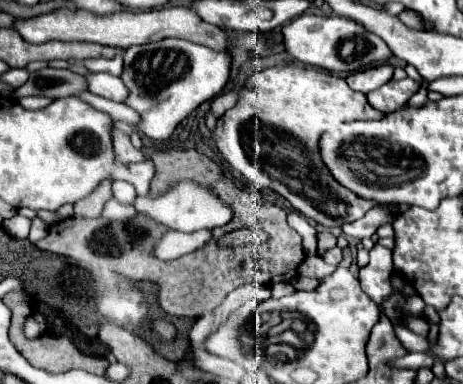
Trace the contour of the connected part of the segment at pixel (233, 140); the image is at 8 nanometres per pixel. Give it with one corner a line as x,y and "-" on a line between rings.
296,65
270,67
248,77
244,89
240,91
238,103
218,119
214,139
224,159
252,185
276,191
288,199
296,211
324,227
342,227
344,223
352,223
364,217
366,211
378,203
358,199
356,195
350,195
350,191
338,187
334,179
330,179
330,173
326,173
326,167
322,167
322,159
318,159
318,135
328,127
328,123
356,119
380,119
380,111
374,111
366,103
366,97
358,91
352,91
342,77
334,77
322,69
306,69

